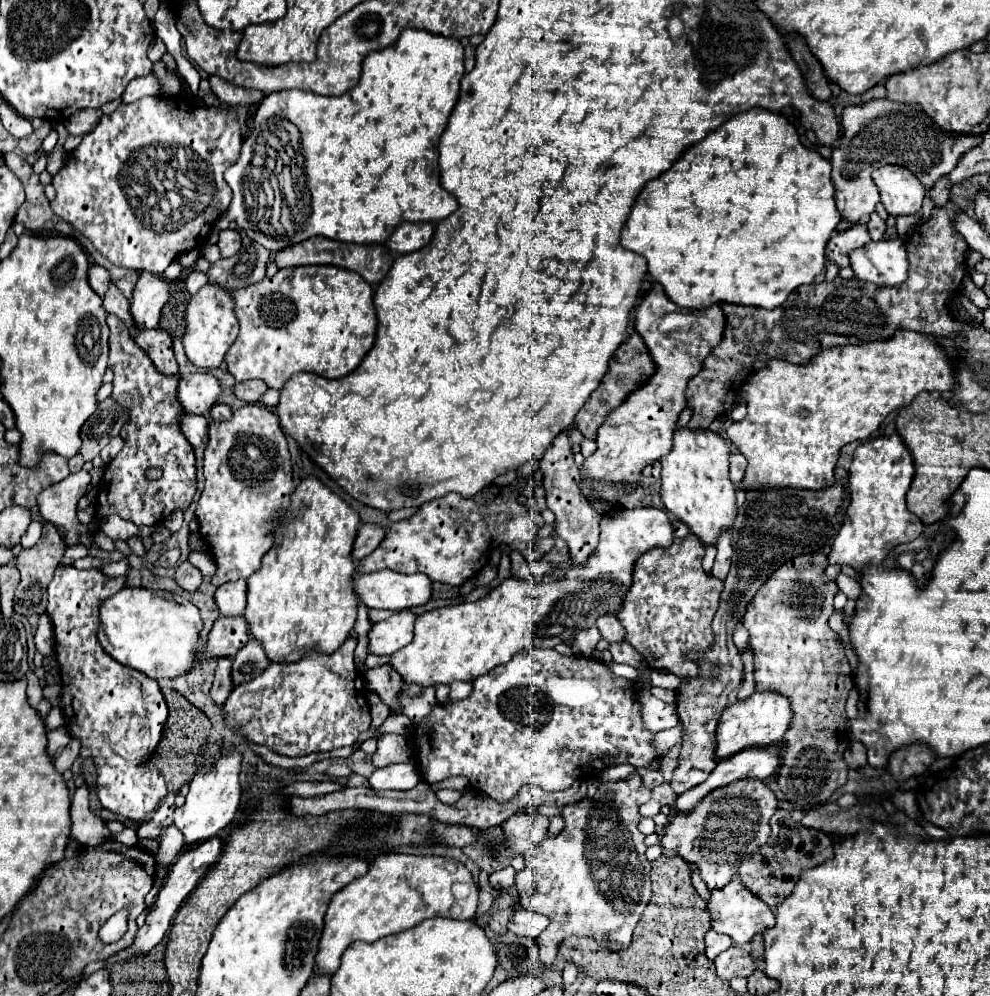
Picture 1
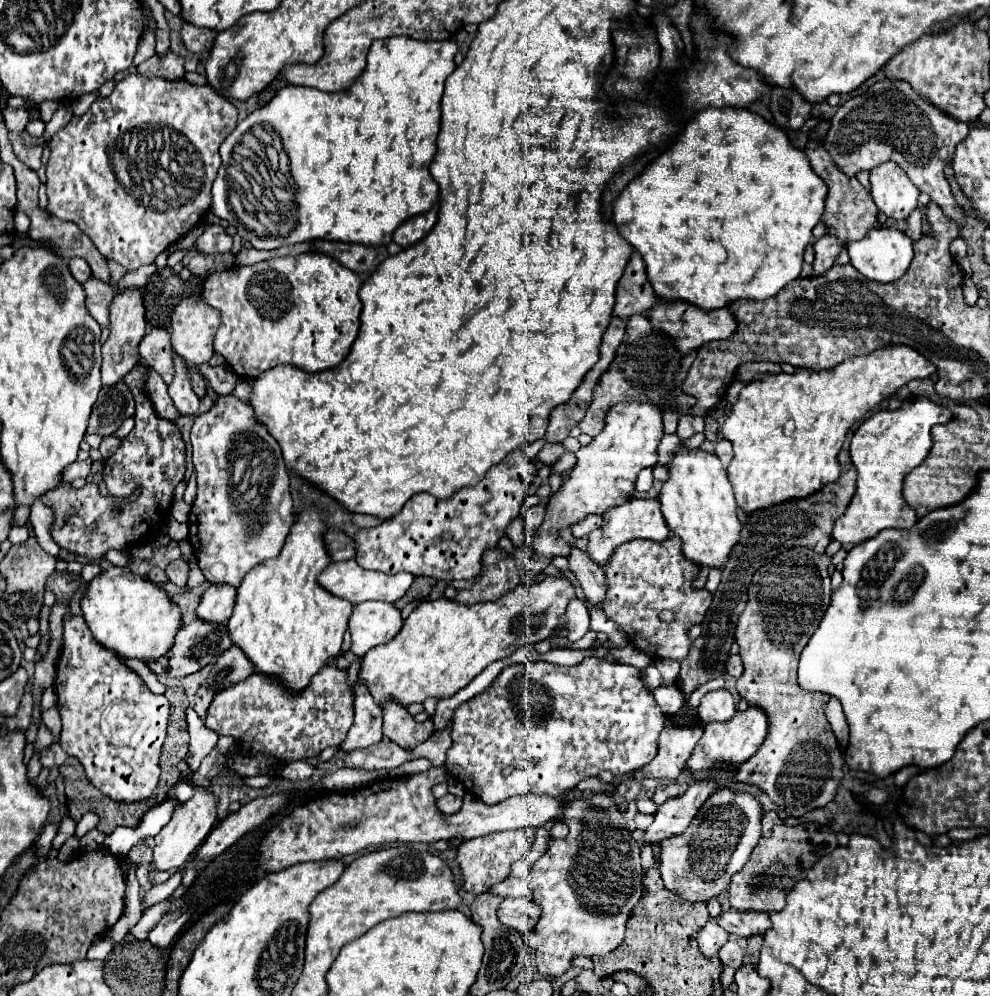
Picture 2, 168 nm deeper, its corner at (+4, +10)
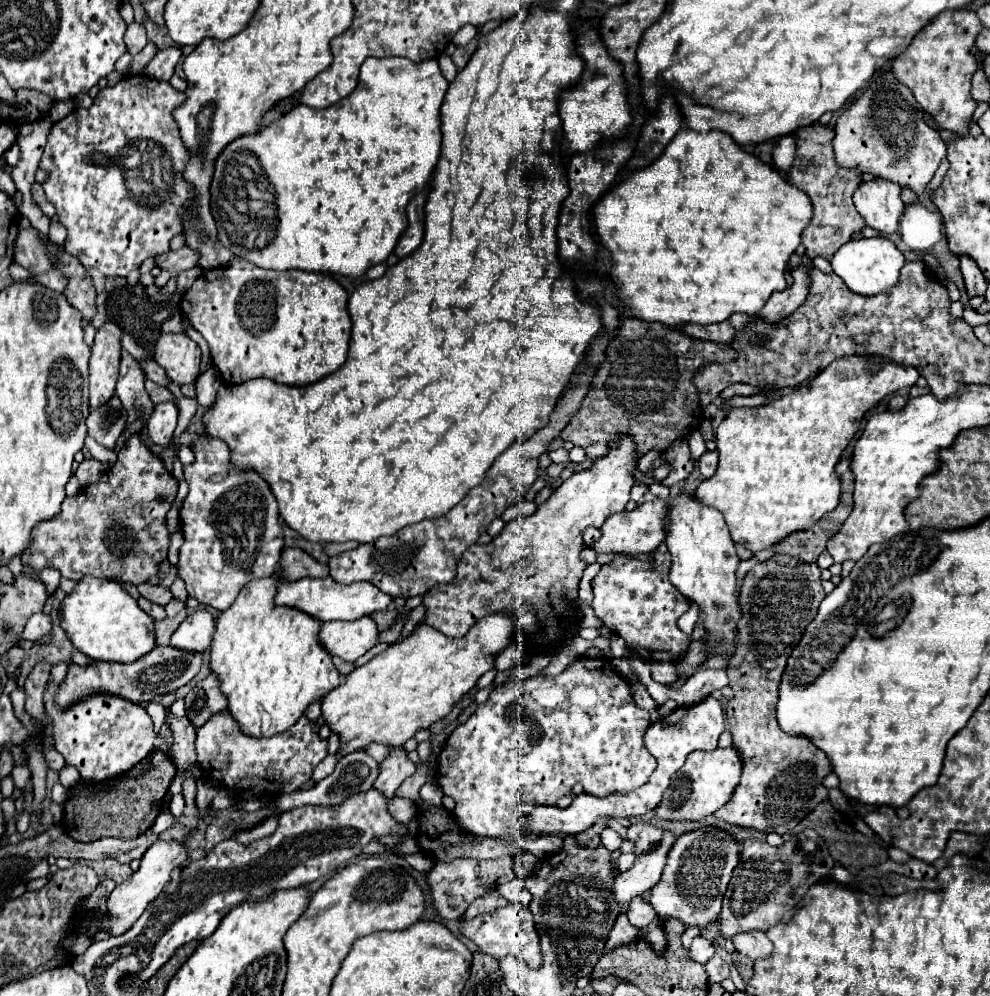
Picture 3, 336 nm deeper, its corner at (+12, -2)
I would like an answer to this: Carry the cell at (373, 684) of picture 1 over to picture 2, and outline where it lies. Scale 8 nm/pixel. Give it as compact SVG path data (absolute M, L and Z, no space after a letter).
M386 700L382 704L382 714L384 714L384 736L400 744L404 750L416 748L418 744L428 740L428 736L434 732L432 720L426 720L424 724L414 722L408 710L396 700Z

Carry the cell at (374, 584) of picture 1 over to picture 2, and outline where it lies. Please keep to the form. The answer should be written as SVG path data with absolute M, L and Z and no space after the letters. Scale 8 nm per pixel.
M346 560L346 562L332 562L320 576L318 576L320 586L324 586L328 592L334 592L340 598L350 600L352 604L368 602L368 600L382 600L382 602L396 602L400 600L406 590L412 586L414 576L410 572L398 572L394 576L378 572L378 570L366 570L356 564L356 560Z

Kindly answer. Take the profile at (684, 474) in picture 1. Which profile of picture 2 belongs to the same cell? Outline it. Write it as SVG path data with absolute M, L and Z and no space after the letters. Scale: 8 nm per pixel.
M680 442L668 466L668 480L662 484L658 500L668 528L682 538L684 556L698 566L724 568L728 552L738 540L740 520L734 492L720 458L702 448L686 448L684 442Z

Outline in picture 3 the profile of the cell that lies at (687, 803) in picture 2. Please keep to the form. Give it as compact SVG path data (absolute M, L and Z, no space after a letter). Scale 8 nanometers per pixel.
M664 832L662 844L658 844L648 854L638 856L628 872L616 876L612 892L616 896L616 904L620 906L620 914L626 914L630 910L630 902L636 896L642 896L656 886L656 882L662 876L662 868L666 864L668 848L672 848L674 840L676 838L670 832Z

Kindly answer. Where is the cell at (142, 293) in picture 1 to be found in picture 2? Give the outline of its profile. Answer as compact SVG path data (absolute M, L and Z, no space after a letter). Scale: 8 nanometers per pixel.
M128 288L122 292L116 292L114 302L110 306L110 336L106 344L102 346L102 384L112 386L122 376L130 372L140 362L138 356L138 344L146 334L146 318L144 318L144 292L140 288Z

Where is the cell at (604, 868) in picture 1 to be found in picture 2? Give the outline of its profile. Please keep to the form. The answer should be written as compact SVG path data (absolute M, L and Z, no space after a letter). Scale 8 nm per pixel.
M594 794L594 796L588 798L588 800L586 800L586 798L570 800L568 804L564 804L564 822L568 824L570 834L568 834L564 840L548 838L548 850L546 850L546 854L544 854L542 858L538 858L538 860L532 864L530 872L522 878L522 880L534 890L532 900L542 908L540 922L538 922L536 930L530 932L530 934L526 936L526 942L528 942L528 948L532 950L532 956L530 956L530 958L532 958L534 966L536 966L536 970L538 970L540 974L544 974L546 978L556 978L556 976L564 974L564 972L570 968L570 960L572 960L574 956L578 956L578 954L590 956L590 958L592 958L592 956L606 956L608 952L616 950L616 948L622 944L622 940L624 940L628 916L630 916L630 912L634 910L634 906L638 904L638 900L640 900L640 896L642 896L642 860L640 860L640 844L632 838L632 832L630 832L628 826L626 826L624 814L614 806L610 794Z

